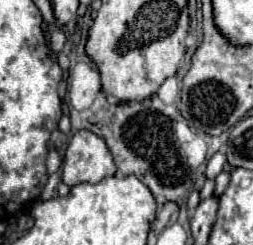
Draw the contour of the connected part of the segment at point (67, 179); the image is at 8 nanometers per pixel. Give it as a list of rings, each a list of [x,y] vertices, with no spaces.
[[[91,130],[73,134],[63,158],[63,182],[71,188],[79,182],[99,182],[117,170],[105,140]]]

